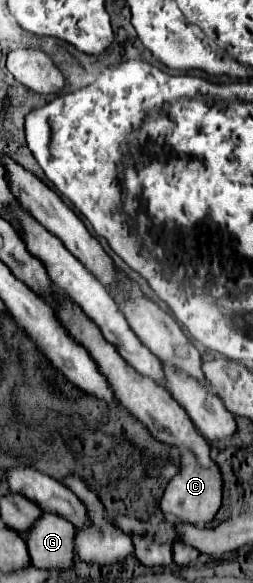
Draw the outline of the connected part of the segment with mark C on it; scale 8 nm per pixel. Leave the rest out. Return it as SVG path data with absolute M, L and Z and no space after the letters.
M57 310L57 314L59 314L59 320L63 322L63 326L67 326L67 332L73 334L73 338L89 350L91 358L97 360L97 366L109 378L109 384L113 386L117 400L139 422L143 422L147 426L147 430L151 432L153 438L179 450L179 458L181 458L179 470L165 488L165 494L161 498L161 510L169 516L179 518L181 522L209 524L219 510L219 508L215 508L215 502L219 504L223 500L221 470L209 456L209 442L203 438L203 434L199 434L199 430L195 428L195 424L191 422L187 412L173 400L173 396L167 390L163 390L161 386L151 382L151 378L141 378L141 374L135 374L135 370L131 370L131 366L127 366L127 362L123 362L123 358L115 350L115 346L111 346L99 334L99 328L95 328L91 324L91 320L87 320L83 310L79 310L79 314L63 314L63 310Z

